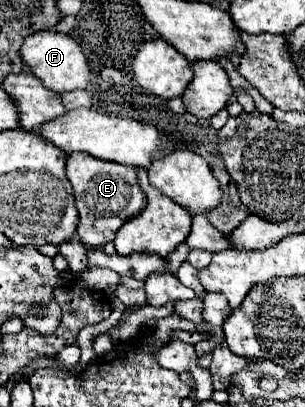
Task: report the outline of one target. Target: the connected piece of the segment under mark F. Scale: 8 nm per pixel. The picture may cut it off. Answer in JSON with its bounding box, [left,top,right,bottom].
[22,31,90,93]

